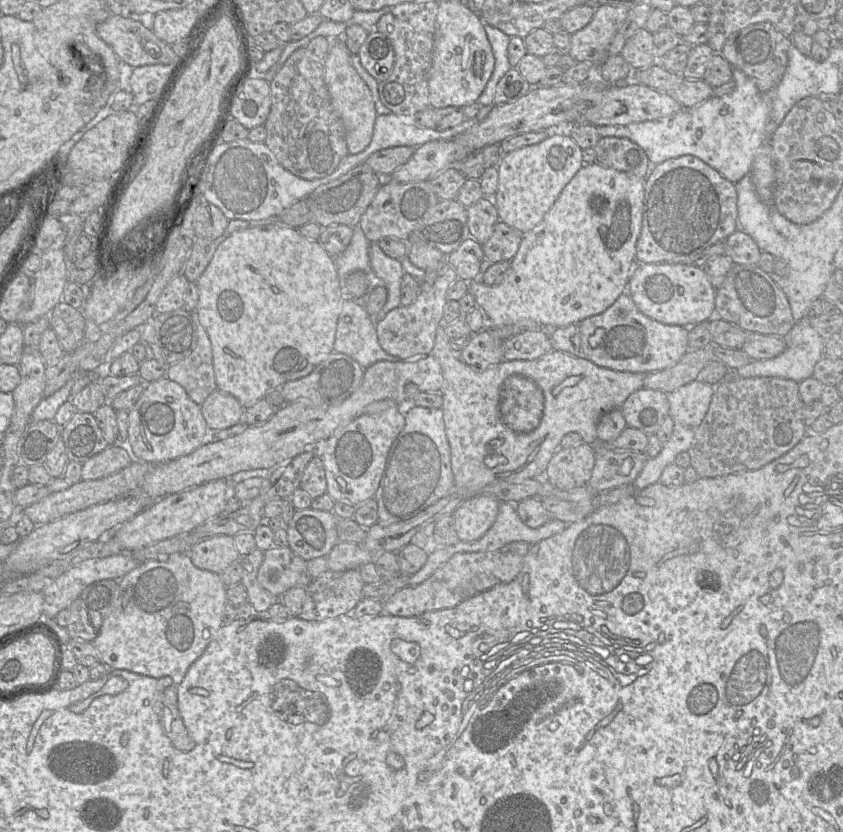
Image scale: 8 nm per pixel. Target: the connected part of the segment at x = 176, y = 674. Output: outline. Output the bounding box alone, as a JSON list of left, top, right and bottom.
[92,553,226,691]

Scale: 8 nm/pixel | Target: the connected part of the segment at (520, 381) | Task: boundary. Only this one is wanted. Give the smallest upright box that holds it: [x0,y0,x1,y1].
[431,323,646,501]

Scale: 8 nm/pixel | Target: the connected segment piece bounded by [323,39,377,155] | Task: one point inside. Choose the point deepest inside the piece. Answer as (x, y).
(351, 99)

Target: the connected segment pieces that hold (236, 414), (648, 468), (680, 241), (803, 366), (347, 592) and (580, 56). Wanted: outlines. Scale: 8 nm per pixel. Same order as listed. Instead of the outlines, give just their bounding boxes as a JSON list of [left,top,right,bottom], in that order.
[[201,389,244,431],[633,380,715,490],[636,155,737,264],[733,318,825,383],[298,569,364,621],[568,5,630,65]]

